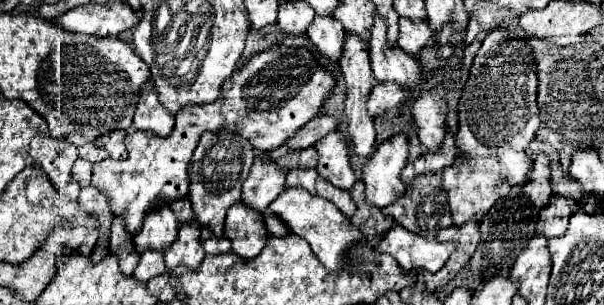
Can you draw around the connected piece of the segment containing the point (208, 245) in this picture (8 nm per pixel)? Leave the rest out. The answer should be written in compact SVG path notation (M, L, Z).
M203 227L201 241L203 241L205 253L215 255L215 253L227 253L229 251L229 239L225 239L225 237L213 237L213 233L211 233L209 227Z

